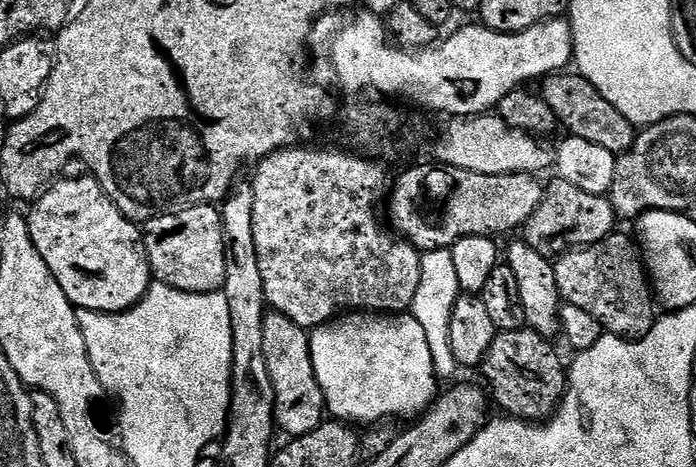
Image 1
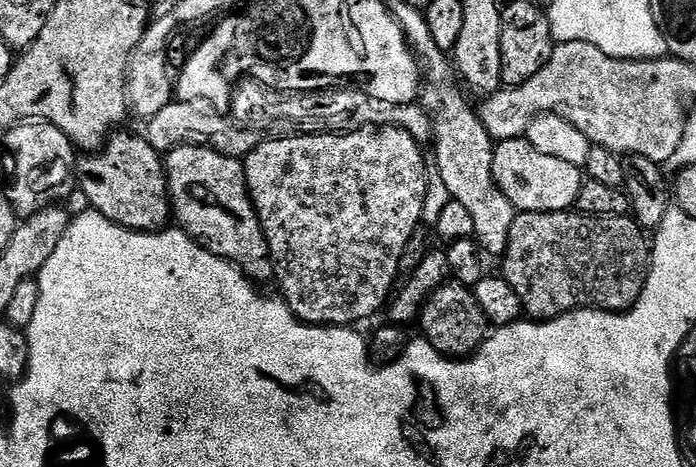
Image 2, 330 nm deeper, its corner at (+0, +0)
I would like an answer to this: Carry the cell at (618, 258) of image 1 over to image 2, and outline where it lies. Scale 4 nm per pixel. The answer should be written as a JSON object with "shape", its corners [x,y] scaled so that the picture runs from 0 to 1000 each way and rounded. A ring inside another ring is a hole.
{"shape":[[[832,450],[815,454],[750,454],[736,490],[736,520],[721,550],[721,589],[753,647],[753,666],[774,690],[795,685],[812,668],[855,660],[858,668],[899,668],[909,660],[931,602],[937,563],[934,514],[927,490],[901,463],[841,463]]]}

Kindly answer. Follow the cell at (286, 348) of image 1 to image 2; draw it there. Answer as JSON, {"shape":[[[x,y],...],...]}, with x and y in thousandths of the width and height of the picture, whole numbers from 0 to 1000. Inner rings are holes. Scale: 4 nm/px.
{"shape":[[[260,308],[249,315],[239,334],[239,366],[241,373],[241,409],[244,435],[254,482],[261,484],[282,520],[289,522],[297,540],[306,540],[318,557],[329,559],[339,567],[358,600],[391,600],[397,589],[397,567],[391,563],[388,527],[379,507],[379,495],[374,482],[374,469],[362,439],[362,420],[356,413],[356,383],[351,370],[349,340],[313,330],[300,317],[290,313],[273,313]]]}

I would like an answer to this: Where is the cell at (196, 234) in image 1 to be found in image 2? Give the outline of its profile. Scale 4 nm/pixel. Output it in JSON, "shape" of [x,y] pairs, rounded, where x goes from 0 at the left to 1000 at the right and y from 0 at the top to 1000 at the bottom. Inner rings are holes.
{"shape":[[[168,281],[148,317],[122,332],[114,345],[115,403],[121,409],[122,424],[132,435],[128,437],[131,452],[145,454],[152,469],[170,484],[185,488],[190,497],[228,497],[240,490],[249,450],[241,409],[237,336],[226,325],[221,313],[216,313],[216,304],[205,289],[188,291],[178,281]]]}

